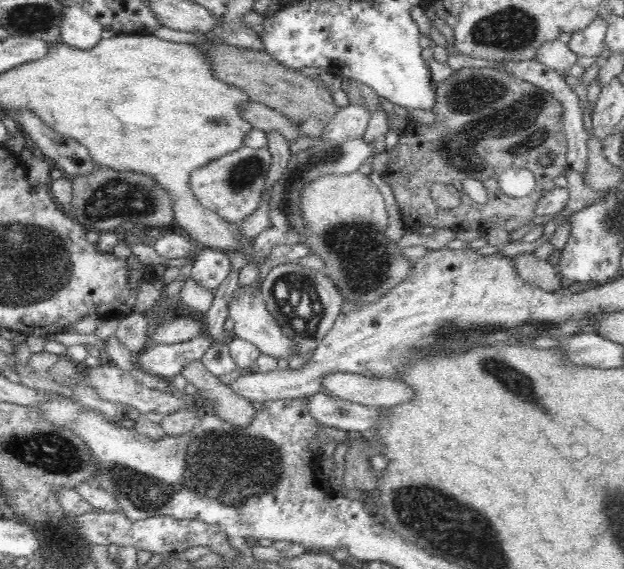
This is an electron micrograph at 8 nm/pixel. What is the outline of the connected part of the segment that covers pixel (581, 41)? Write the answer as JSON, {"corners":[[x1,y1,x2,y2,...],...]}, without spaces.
{"corners":[[596,19,582,31,574,32,568,45,575,54,578,54,578,57,598,57,604,49,603,42,606,34,606,22]]}

